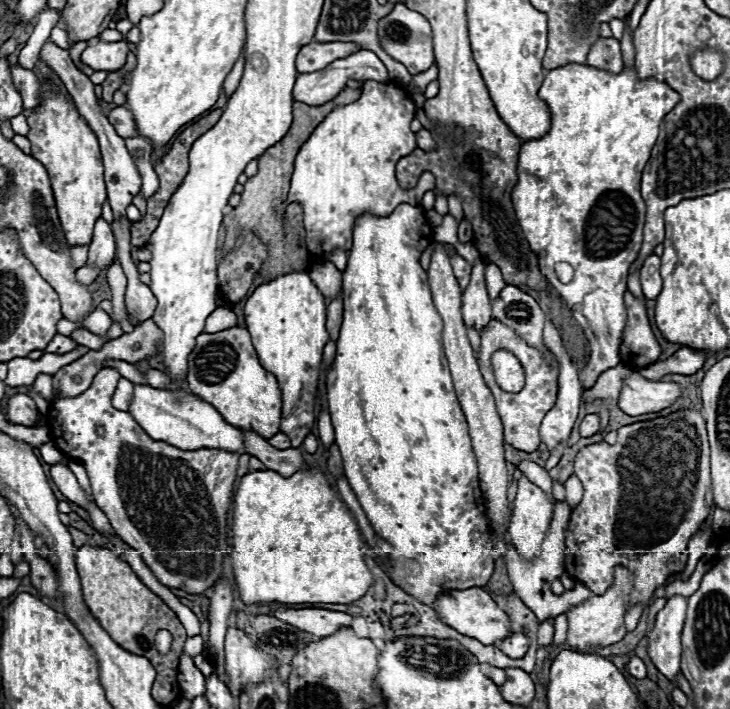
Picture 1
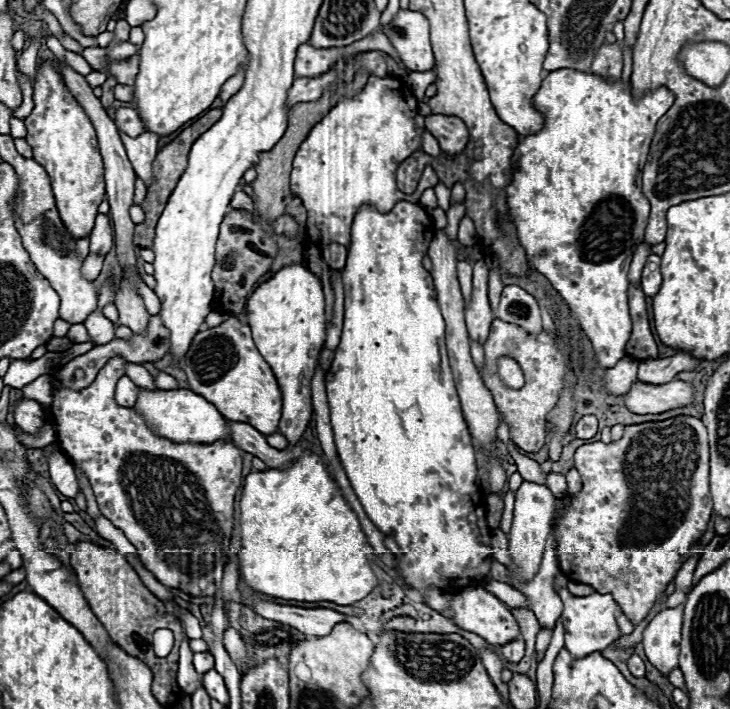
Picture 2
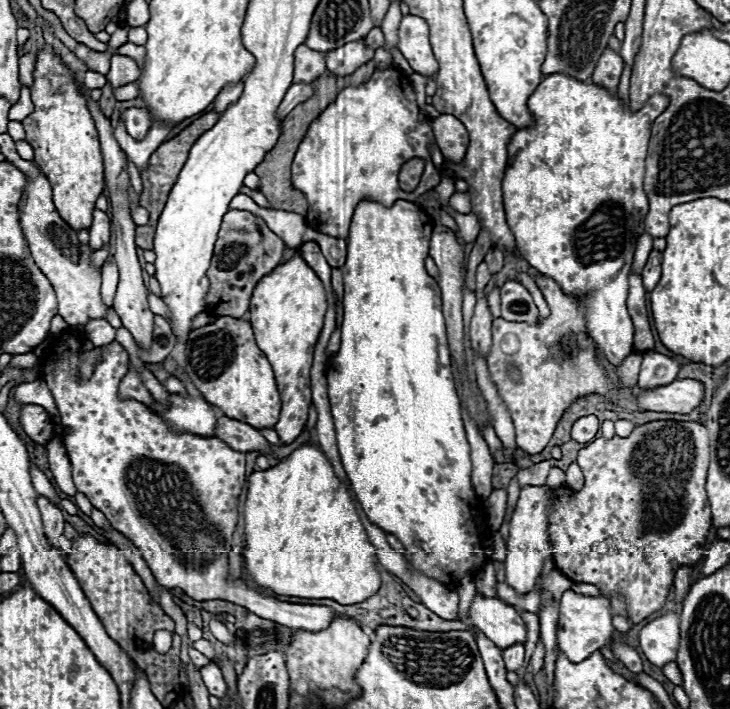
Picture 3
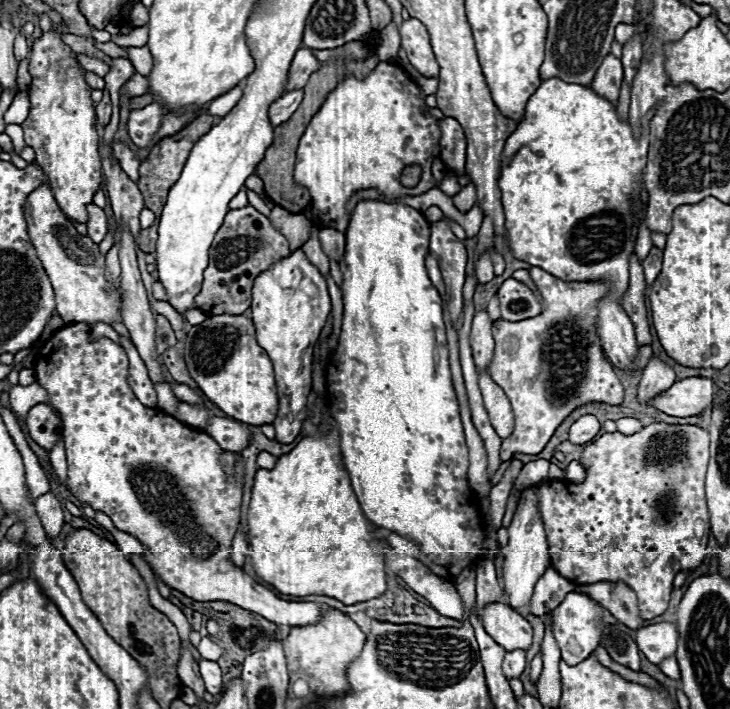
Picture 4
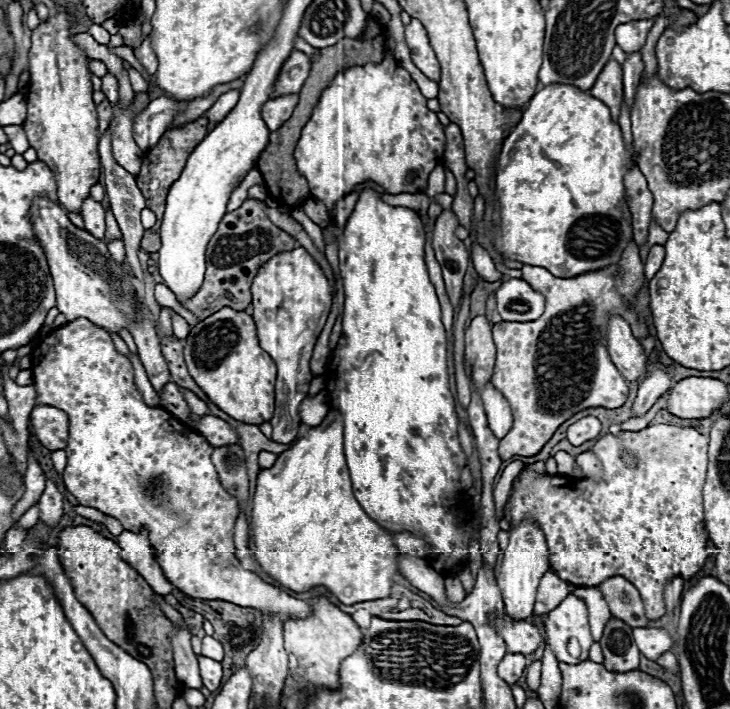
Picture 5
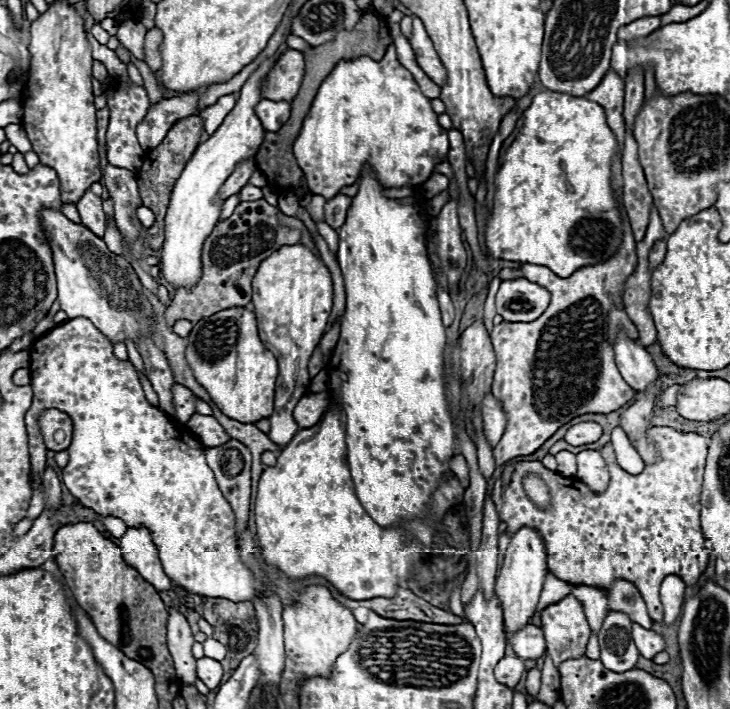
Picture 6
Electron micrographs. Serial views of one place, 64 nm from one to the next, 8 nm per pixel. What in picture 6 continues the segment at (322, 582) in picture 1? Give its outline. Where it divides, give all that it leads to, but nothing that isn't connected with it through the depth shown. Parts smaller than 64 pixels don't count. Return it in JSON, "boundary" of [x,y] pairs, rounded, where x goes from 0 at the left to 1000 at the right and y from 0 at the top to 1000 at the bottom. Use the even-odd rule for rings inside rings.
{"boundary":[[[452,567],[438,598],[408,609],[384,638],[378,657],[359,666],[353,700],[348,711],[353,779],[362,793],[386,807],[400,821],[414,821],[422,812],[447,815],[477,846],[510,846],[515,841],[540,841],[548,818],[562,818],[567,798],[575,795],[578,776],[573,767],[551,767],[553,745],[521,745],[496,717],[485,697],[474,652],[474,590],[466,567]]]}

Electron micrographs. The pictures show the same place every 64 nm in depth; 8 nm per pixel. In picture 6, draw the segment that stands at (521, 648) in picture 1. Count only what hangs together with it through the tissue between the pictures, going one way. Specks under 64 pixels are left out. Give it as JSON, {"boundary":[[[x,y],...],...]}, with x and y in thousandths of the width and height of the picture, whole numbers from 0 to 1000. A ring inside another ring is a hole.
{"boundary":[[[693,922],[677,942],[679,959],[685,959],[688,965],[704,970],[710,965],[710,959],[715,956],[718,948],[718,931],[704,925],[704,922]]]}

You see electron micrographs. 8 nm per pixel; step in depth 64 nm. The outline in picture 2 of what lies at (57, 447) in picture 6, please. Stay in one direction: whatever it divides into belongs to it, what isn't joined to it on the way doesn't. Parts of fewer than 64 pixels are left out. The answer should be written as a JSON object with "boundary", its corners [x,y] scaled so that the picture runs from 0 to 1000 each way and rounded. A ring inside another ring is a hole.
{"boundary":[[[33,561],[25,564],[16,584],[19,584],[22,601],[38,612],[52,609],[52,604],[60,601],[60,590],[63,590],[60,578],[55,575],[55,570],[49,564],[33,564]]]}

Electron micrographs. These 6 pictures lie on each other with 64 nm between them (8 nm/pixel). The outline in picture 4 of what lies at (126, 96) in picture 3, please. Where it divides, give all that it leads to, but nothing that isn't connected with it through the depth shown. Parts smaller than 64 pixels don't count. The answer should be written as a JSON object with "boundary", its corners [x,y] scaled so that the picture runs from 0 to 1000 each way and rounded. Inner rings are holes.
{"boundary":[[[184,104],[167,124],[164,124],[164,135],[195,135],[200,133],[200,121],[203,121],[203,113],[200,107],[192,107],[192,104]]]}

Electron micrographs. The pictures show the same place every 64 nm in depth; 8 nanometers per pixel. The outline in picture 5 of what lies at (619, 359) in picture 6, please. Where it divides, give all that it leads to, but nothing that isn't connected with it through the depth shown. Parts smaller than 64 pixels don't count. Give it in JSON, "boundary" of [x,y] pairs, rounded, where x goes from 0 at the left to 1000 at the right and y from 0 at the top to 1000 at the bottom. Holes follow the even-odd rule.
{"boundary":[[[836,443],[833,449],[833,474],[830,474],[830,491],[836,496],[838,511],[852,525],[852,530],[863,539],[874,536],[879,528],[885,528],[885,502],[874,482],[874,477],[866,474],[863,457],[847,446]]]}

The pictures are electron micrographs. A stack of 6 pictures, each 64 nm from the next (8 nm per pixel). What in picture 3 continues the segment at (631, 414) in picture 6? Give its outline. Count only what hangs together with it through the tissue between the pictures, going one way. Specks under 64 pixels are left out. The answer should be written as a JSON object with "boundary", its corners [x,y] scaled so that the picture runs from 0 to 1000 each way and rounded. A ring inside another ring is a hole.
{"boundary":[[[888,496],[879,508],[874,544],[882,550],[882,547],[899,547],[899,544],[918,542],[926,536],[926,528],[932,516],[937,513],[940,513],[937,505],[915,505],[901,496]]]}

